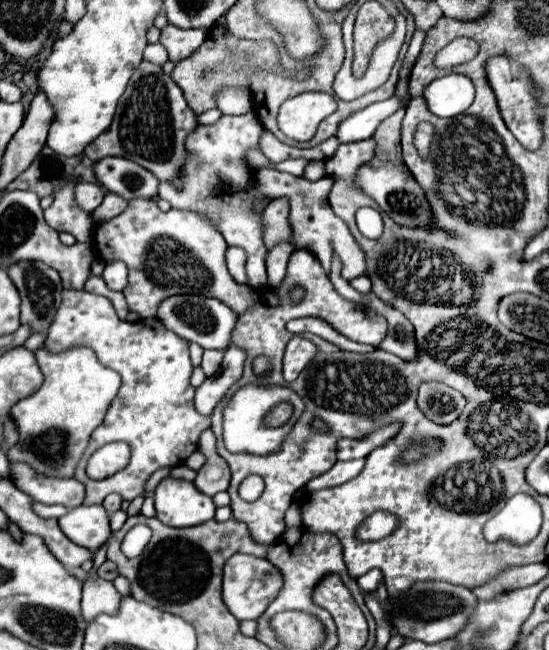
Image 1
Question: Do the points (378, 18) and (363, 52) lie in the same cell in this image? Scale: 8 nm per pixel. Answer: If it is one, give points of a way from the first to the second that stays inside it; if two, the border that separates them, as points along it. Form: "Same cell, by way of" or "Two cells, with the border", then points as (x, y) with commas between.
Same cell, by way of (371, 35)

